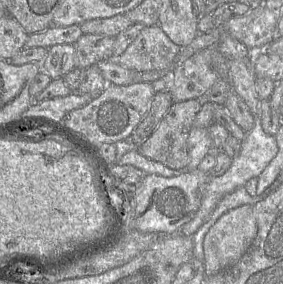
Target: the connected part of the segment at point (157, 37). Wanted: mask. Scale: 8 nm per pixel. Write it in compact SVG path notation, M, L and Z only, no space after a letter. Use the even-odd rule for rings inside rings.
M156 24L144 27L115 60L133 71L172 70L180 49Z

